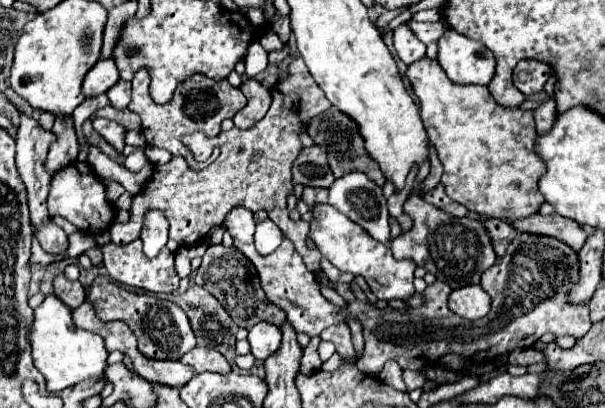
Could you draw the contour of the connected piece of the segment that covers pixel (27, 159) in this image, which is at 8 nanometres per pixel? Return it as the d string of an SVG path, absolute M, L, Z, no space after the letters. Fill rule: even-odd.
M20 114L20 128L18 128L18 142L16 142L16 166L18 172L22 176L22 182L26 184L26 192L28 192L28 206L30 206L30 216L32 216L32 224L44 224L48 220L48 210L46 210L46 196L50 190L50 172L46 170L44 162L48 156L48 148L54 140L52 132L46 132L44 128L40 128L40 124L34 118L28 118L24 114Z

